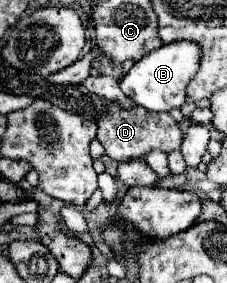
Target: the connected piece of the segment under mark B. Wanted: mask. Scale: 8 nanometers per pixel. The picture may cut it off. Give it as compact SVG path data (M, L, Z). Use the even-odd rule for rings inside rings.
M176 41L162 45L142 57L120 81L120 89L136 103L148 111L172 111L184 105L186 85L192 81L200 65L200 45L192 41Z

